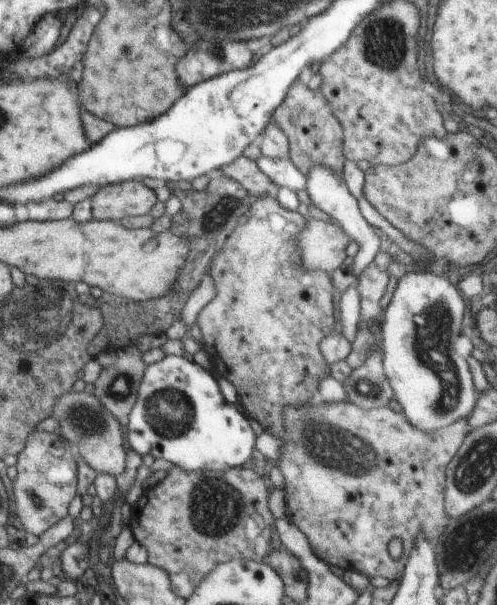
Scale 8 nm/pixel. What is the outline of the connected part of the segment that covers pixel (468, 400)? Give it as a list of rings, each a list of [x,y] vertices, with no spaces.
[[[411,271],[398,280],[395,293],[384,313],[381,325],[382,367],[405,419],[419,431],[439,433],[439,429],[445,429],[459,419],[468,419],[477,403],[478,392],[473,385],[467,357],[457,353],[456,347],[465,318],[463,299],[457,287],[438,271]]]

